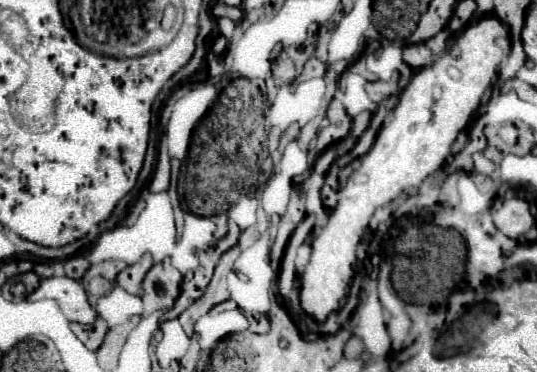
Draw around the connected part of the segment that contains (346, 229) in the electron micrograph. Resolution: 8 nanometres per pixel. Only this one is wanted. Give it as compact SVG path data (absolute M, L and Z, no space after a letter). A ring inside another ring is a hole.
M493 16L481 18L459 32L449 50L419 70L403 90L391 122L379 132L375 144L363 156L361 166L347 180L339 204L329 214L327 226L313 240L311 260L299 278L299 304L315 322L325 322L331 312L339 310L353 276L351 260L357 260L355 250L365 236L373 212L395 200L407 188L419 186L447 162L457 134L473 116L467 108L475 108L481 102L483 92L489 88L509 50L511 40L507 28Z

